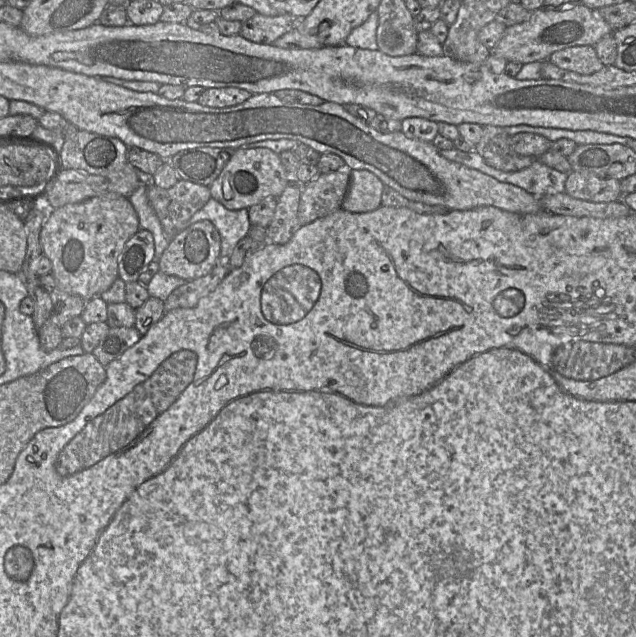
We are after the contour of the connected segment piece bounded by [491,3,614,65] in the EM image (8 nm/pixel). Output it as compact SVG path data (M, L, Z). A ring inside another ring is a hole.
M582 3L564 11L540 8L531 12L530 18L523 23L507 27L503 37L491 53L508 62L518 62L524 65L536 61L546 61L552 53L566 48L595 46L602 38L613 35L613 32L611 26L596 11Z

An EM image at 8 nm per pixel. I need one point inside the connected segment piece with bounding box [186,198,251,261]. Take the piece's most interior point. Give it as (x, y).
(233, 225)

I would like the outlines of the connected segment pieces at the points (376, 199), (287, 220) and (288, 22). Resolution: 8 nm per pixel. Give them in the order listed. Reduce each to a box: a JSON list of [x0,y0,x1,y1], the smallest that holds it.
[[342,170,384,213],[267,181,303,244],[240,13,298,45]]

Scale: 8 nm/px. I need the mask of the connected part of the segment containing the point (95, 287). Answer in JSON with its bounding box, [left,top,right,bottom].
[40,193,140,301]

